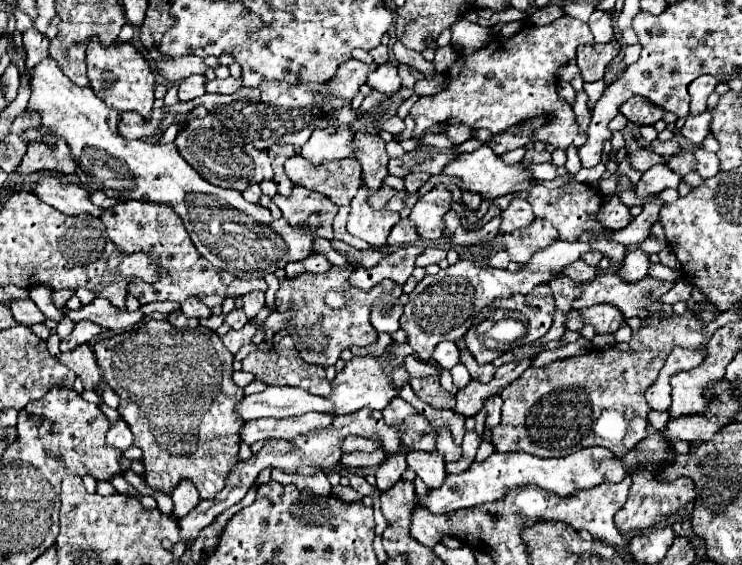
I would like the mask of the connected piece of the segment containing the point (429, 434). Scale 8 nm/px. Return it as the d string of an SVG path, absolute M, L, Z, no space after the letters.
M412 415L412 419L404 421L404 427L400 429L400 441L406 449L434 451L436 435L426 419L420 419L420 415Z

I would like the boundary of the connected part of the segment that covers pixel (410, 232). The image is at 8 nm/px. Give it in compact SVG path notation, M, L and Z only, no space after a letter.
M402 219L388 235L388 245L392 247L400 247L400 245L412 245L418 239L416 235L416 227L410 219Z

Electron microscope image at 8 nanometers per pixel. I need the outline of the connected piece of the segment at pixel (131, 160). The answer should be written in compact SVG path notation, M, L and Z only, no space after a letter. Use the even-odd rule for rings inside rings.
M20 47L12 63L20 75L30 75L32 101L26 111L40 113L42 141L50 147L56 139L64 139L72 149L72 161L78 165L76 175L88 189L104 191L108 197L138 199L150 203L170 203L182 217L190 239L198 253L214 267L226 271L268 271L280 269L288 261L302 261L312 255L312 235L292 229L284 219L272 219L270 211L262 205L248 203L240 191L222 189L204 181L178 153L174 143L150 145L144 141L128 141L118 135L120 113L106 107L90 87L74 85L56 65L56 61L42 59L32 71L26 69L26 53ZM50 129L50 133L46 133ZM84 153L84 163L80 157Z

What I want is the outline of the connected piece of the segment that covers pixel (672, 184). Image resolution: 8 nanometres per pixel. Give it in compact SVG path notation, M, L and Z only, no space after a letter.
M654 165L638 181L636 195L638 195L638 199L642 199L642 197L648 197L648 195L658 195L668 187L678 189L678 185L680 185L680 175L670 171L668 165Z

